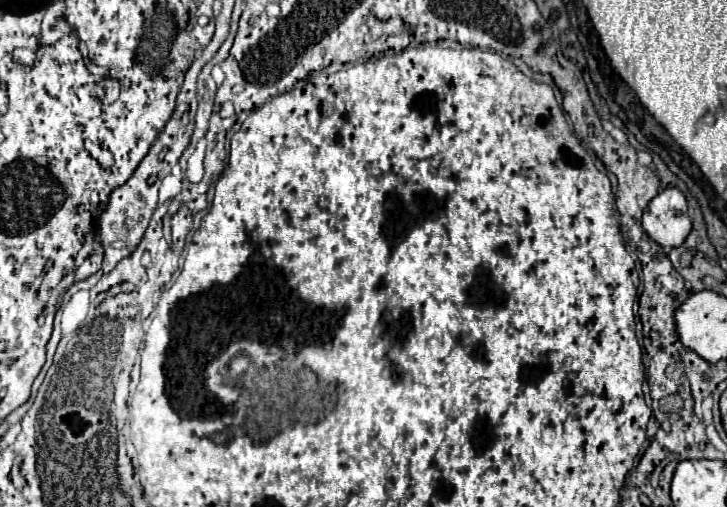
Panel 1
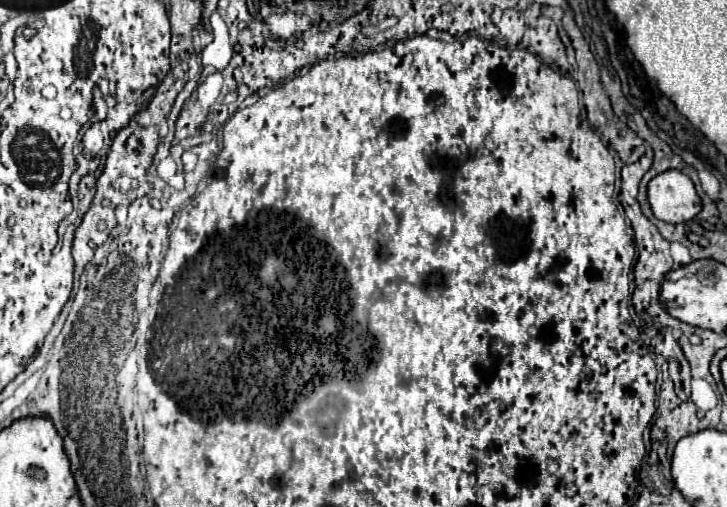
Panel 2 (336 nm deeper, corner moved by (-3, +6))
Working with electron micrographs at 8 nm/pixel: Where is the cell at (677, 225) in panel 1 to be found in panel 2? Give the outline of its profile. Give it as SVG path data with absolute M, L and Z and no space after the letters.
M667 170L649 182L649 204L655 218L671 224L687 222L701 212L691 178L679 170Z

